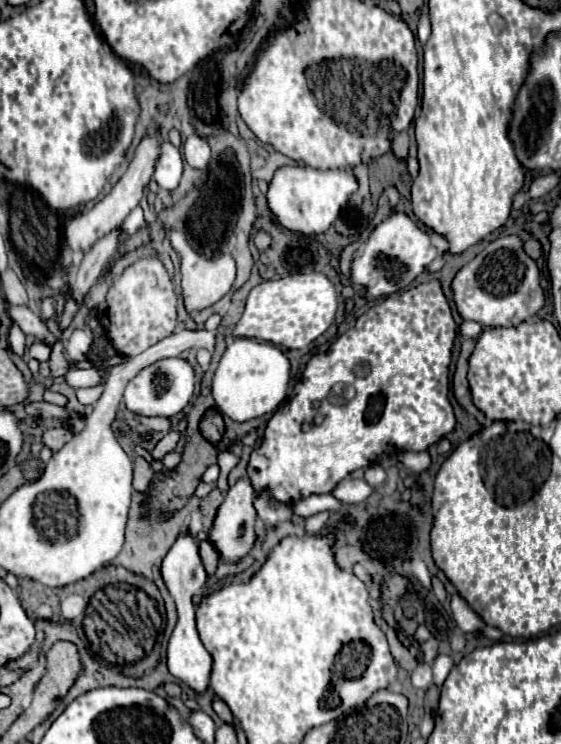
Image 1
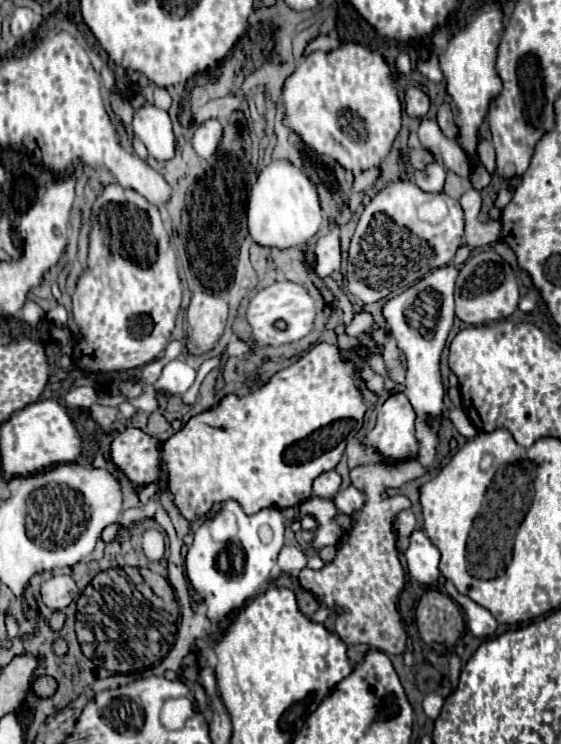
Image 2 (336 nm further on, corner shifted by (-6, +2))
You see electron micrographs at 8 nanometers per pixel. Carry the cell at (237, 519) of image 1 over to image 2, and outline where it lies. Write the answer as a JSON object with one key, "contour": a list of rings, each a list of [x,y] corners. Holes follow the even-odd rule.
{"contour":[[[225,501],[219,513],[195,531],[195,541],[185,557],[185,573],[193,589],[203,597],[211,621],[223,621],[233,609],[265,589],[283,547],[283,533],[285,517],[279,509],[263,509],[255,515],[245,515],[237,501]]]}

